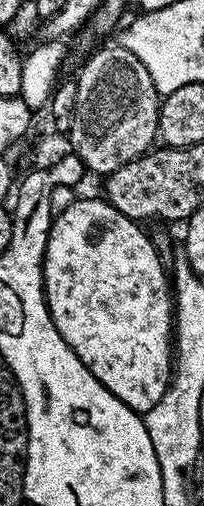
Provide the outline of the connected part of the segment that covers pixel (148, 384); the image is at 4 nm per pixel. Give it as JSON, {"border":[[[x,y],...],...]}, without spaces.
{"border":[[[76,198],[66,210],[53,217],[50,233],[48,234],[48,246],[42,259],[42,291],[46,294],[46,305],[50,311],[52,322],[56,330],[60,330],[60,338],[69,346],[84,362],[84,366],[97,378],[97,380],[111,392],[116,398],[120,398],[134,412],[145,414],[164,398],[164,394],[172,381],[172,333],[174,331],[174,298],[172,295],[172,280],[168,275],[168,268],[162,265],[163,257],[154,247],[153,239],[148,235],[141,223],[129,220],[120,210],[110,205],[105,198],[99,200],[82,200]]]}

